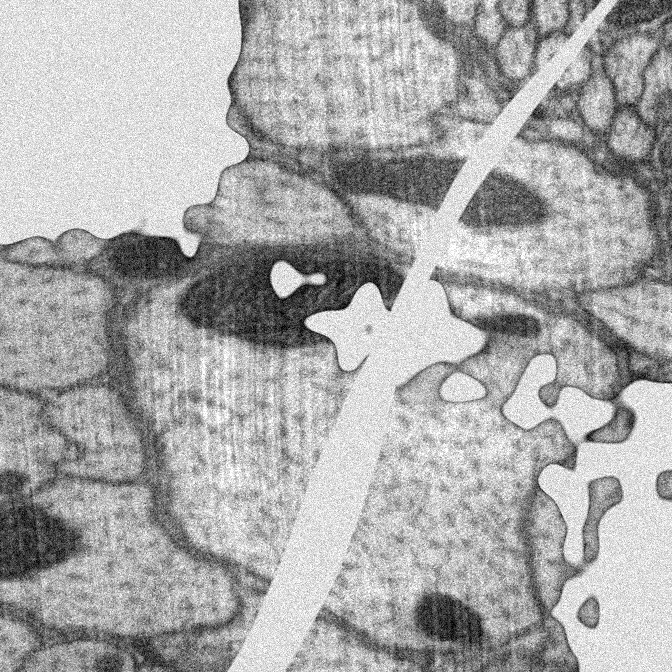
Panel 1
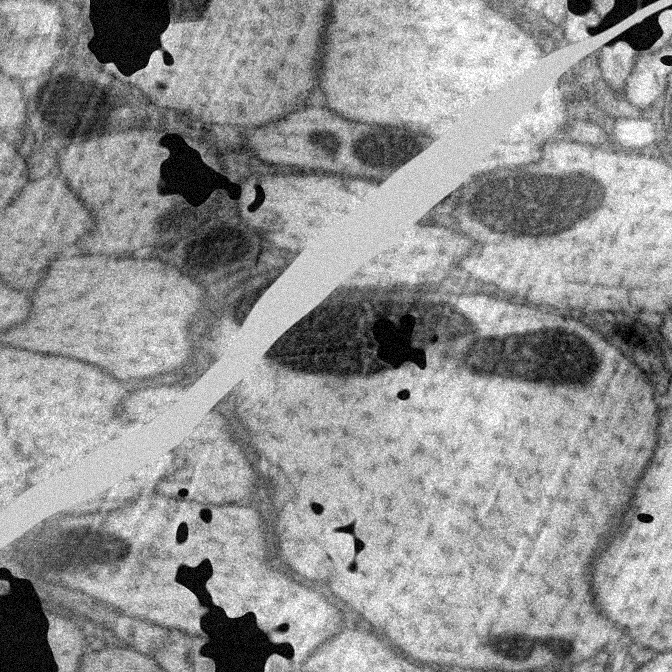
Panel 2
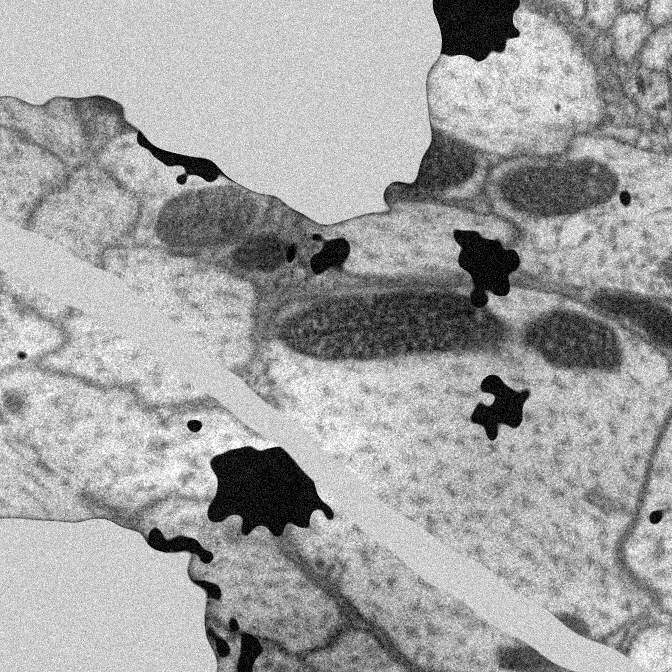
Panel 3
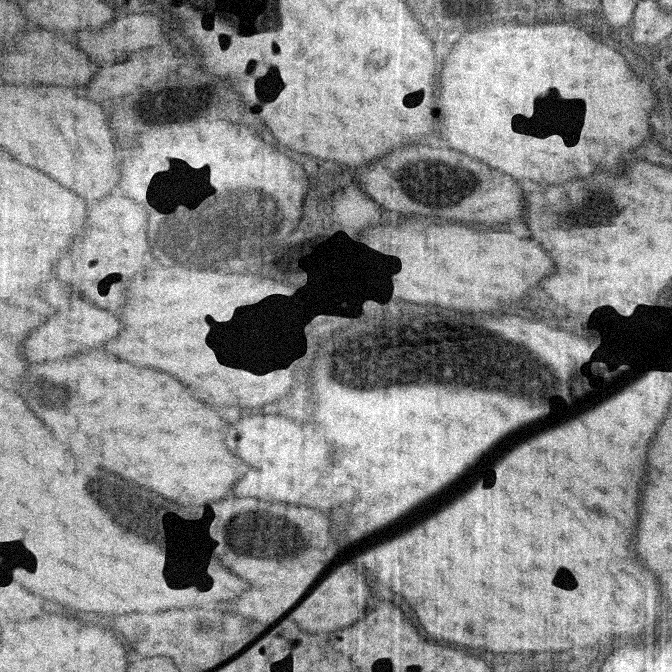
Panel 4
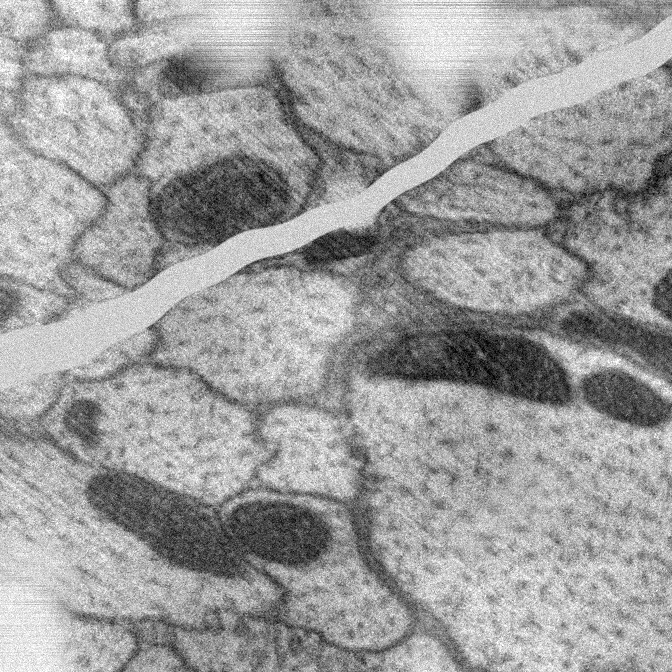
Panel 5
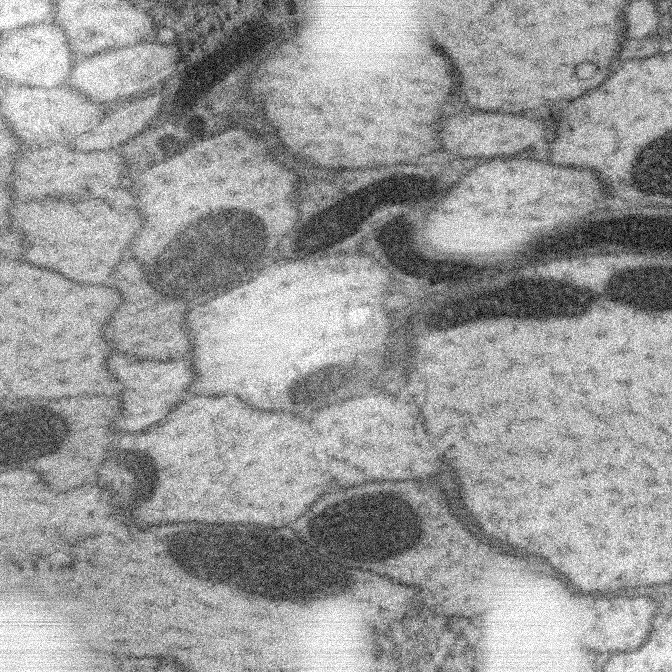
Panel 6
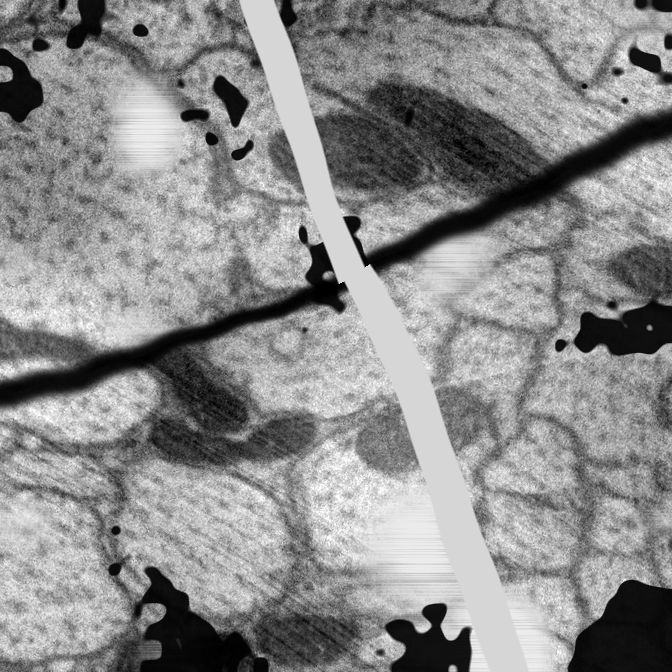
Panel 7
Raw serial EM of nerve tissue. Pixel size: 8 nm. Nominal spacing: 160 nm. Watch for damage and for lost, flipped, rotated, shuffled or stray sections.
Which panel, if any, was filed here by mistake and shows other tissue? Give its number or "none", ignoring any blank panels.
none

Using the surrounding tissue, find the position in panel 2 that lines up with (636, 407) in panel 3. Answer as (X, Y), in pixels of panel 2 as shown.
(636, 436)

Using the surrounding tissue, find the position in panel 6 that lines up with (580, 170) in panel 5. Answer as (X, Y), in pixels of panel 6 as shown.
(502, 90)

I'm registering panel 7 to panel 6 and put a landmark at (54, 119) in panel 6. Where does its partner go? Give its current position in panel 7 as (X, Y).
(569, 603)

